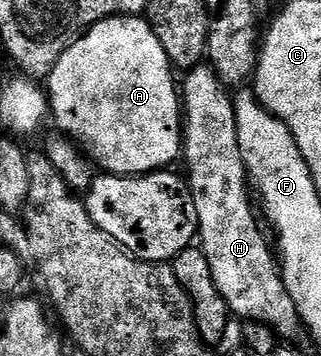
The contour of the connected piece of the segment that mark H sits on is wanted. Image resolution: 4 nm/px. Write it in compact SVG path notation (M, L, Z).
M212 66L192 67L184 79L185 84L182 82L179 87L179 102L183 108L183 164L185 163L186 169L189 170L187 182L197 210L199 246L207 257L207 263L211 265L215 285L223 293L230 312L236 318L238 315L238 320L262 323L270 327L282 340L296 340L293 338L303 331L301 318L295 309L295 301L291 301L291 293L287 293L278 256L270 240L269 243L265 240L265 235L253 216L253 203L249 200L251 184L245 174L245 162L239 153L234 96Z

